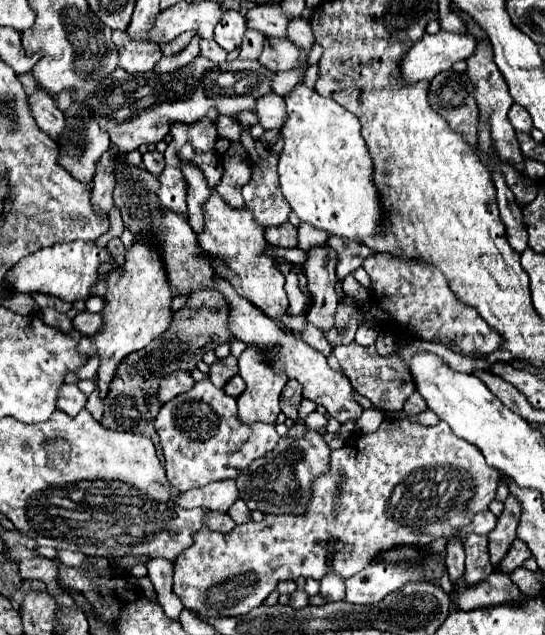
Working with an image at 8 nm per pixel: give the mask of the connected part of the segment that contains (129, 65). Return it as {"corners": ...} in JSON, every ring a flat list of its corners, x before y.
{"corners":[[125,30,115,32,115,44,119,50,119,68,129,74,149,72,163,58,159,44,131,40]]}

